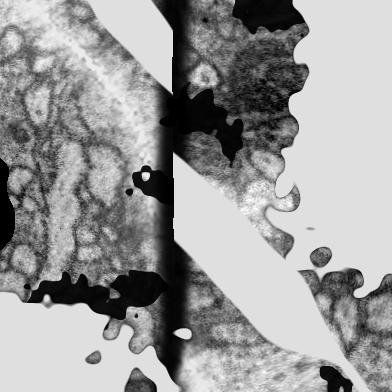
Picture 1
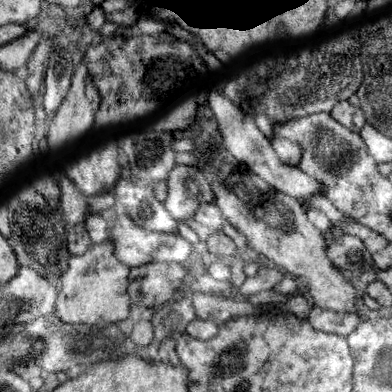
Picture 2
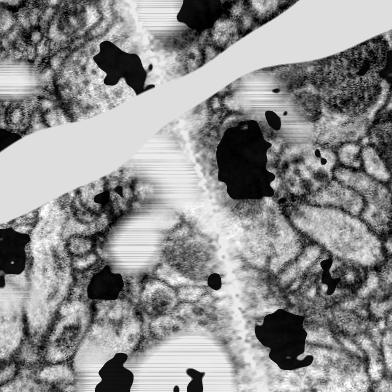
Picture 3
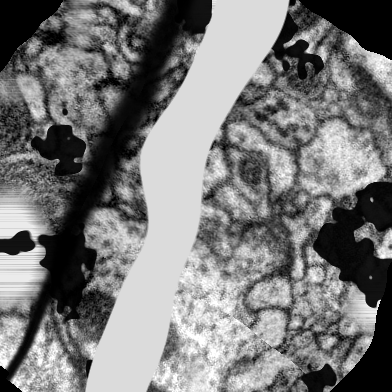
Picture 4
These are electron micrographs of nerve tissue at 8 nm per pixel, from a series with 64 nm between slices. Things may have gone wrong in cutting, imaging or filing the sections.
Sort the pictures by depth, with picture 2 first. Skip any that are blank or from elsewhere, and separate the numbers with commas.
2, 4, 1, 3

